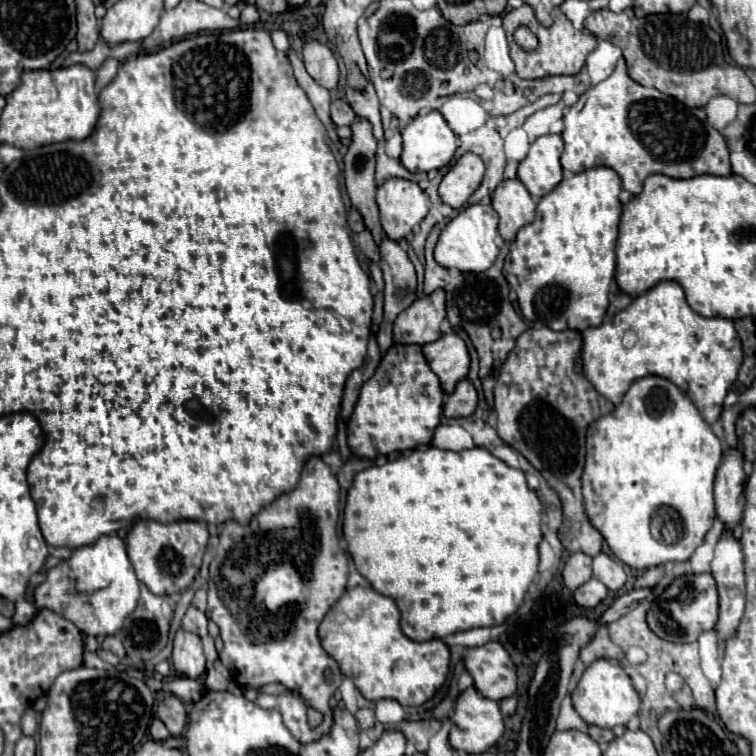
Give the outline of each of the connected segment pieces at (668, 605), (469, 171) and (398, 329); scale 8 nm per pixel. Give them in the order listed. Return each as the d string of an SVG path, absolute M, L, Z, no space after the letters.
M710 573L676 577L654 601L646 615L648 627L662 639L672 643L692 643L700 633L710 631L718 621L718 591Z
M464 153L454 167L442 177L438 193L444 203L460 209L468 197L478 189L484 177L484 163L474 153Z
M444 291L416 299L394 321L394 343L426 345L440 337L440 323L446 317Z

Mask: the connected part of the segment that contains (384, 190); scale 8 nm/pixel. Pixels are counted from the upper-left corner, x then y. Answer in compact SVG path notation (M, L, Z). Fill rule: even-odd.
M406 179L384 181L376 191L376 203L380 207L382 229L392 241L404 239L430 209L428 195L418 183Z

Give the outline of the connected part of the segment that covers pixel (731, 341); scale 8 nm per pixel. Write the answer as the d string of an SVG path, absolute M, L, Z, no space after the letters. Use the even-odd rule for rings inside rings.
M662 281L654 285L644 295L636 297L626 309L616 313L610 321L604 321L598 327L586 329L582 333L582 339L584 339L584 345L582 345L584 375L594 385L594 389L600 395L604 395L608 401L612 401L614 405L620 403L620 399L624 397L632 381L646 375L658 375L676 383L676 387L680 387L698 407L706 423L718 421L722 413L722 401L728 395L730 387L734 385L742 363L742 343L734 329L734 323L724 317L702 317L696 311L692 311L686 303L684 289L676 281ZM626 333L632 333L636 341L626 343L624 341Z

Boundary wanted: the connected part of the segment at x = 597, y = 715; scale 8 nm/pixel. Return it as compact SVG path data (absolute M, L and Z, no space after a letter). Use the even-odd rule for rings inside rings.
M608 659L594 661L578 681L576 689L572 691L572 705L578 711L578 715L590 723L604 729L612 729L616 725L626 725L630 717L634 717L640 709L640 697L630 681L630 677L624 673L624 669Z

